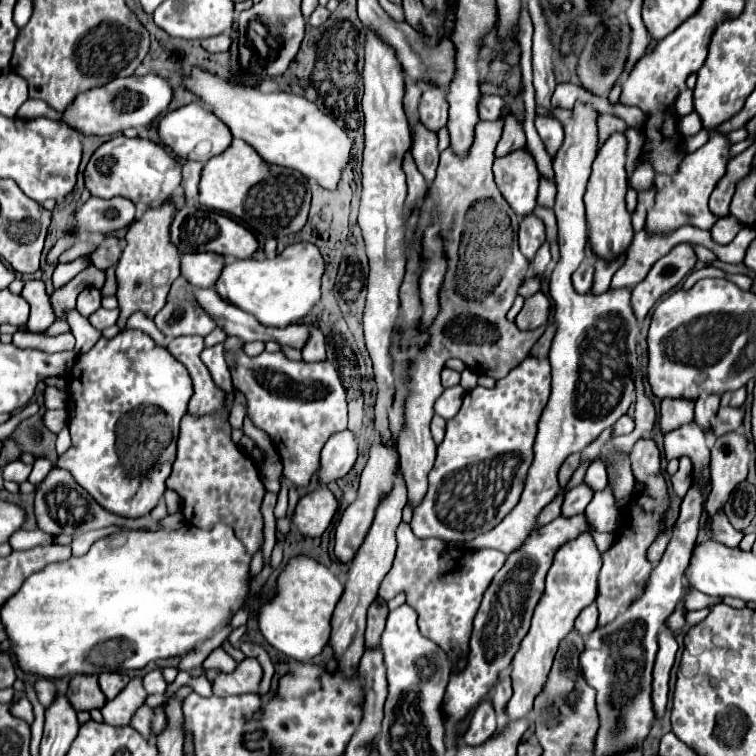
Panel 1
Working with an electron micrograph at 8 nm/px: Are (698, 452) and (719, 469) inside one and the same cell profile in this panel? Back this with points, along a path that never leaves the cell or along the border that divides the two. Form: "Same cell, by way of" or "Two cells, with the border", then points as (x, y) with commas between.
Two cells, with the border (710, 517), (708, 515), (707, 500), (712, 490), (711, 475), (709, 472), (709, 466), (711, 463), (711, 443)

